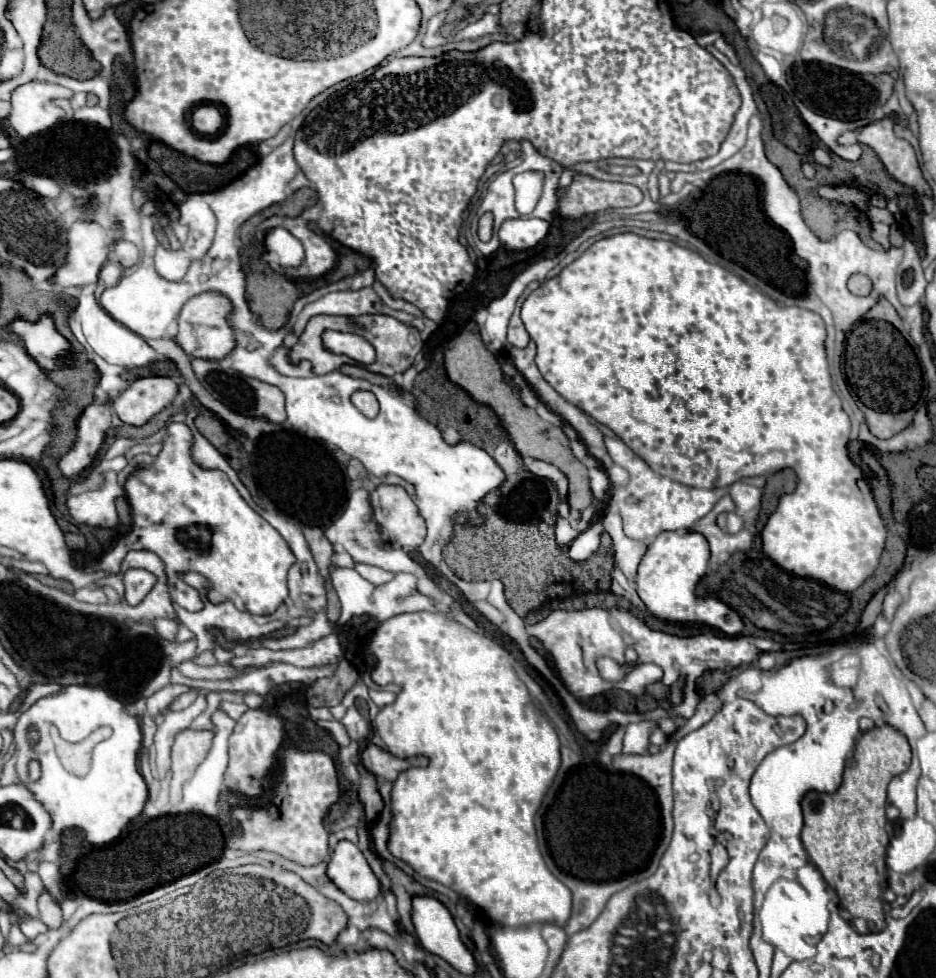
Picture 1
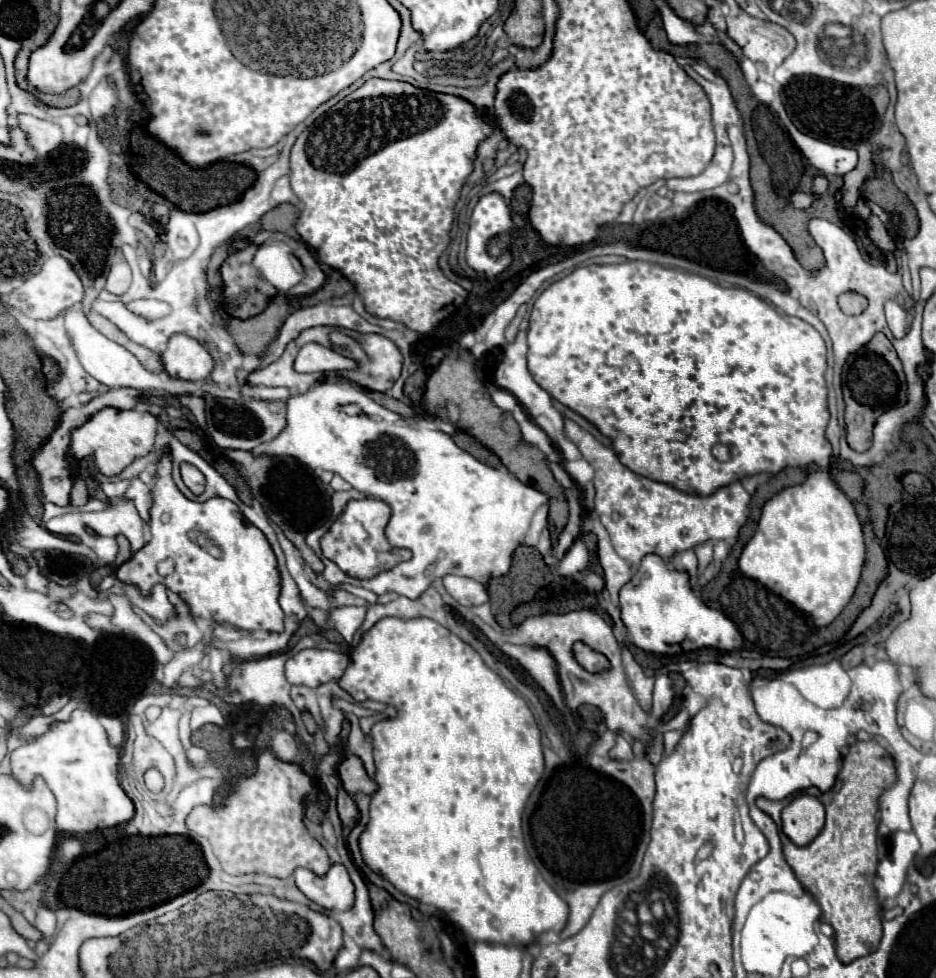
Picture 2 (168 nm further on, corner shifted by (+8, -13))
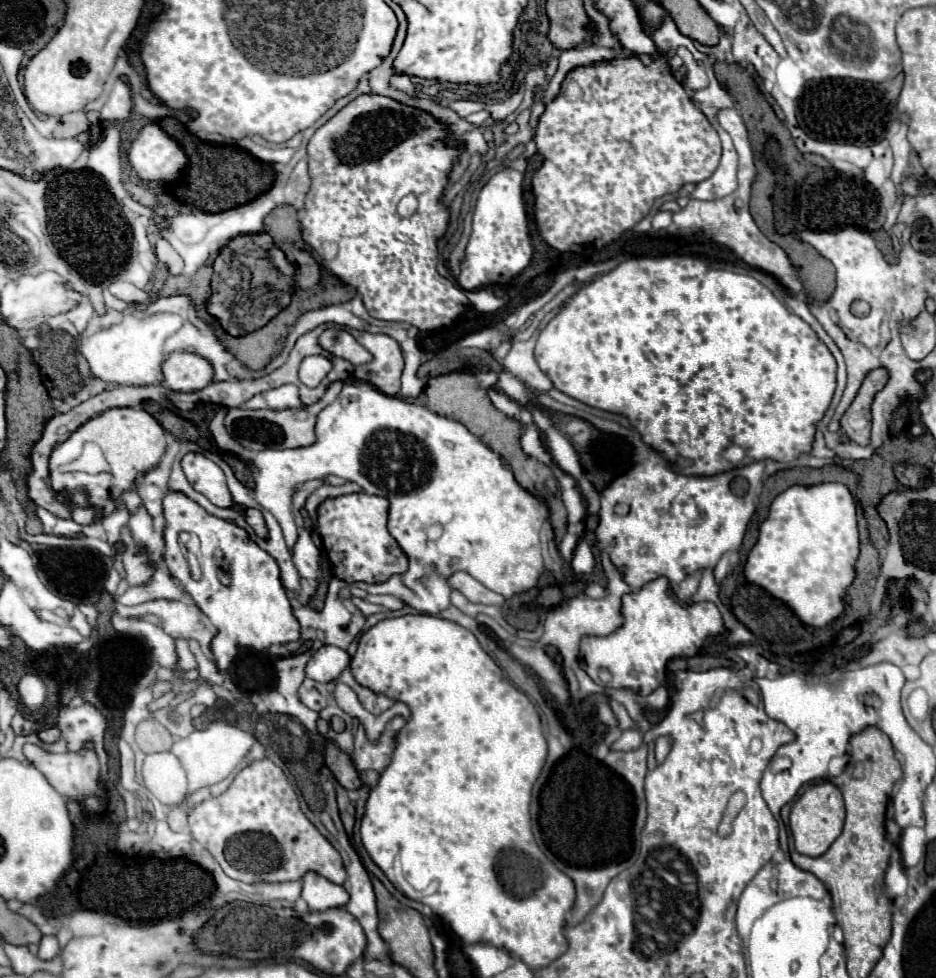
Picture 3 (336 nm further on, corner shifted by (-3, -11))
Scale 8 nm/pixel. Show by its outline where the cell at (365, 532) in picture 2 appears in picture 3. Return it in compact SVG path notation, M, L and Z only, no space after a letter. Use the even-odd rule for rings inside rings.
M350 493L330 497L318 507L318 533L322 547L334 567L334 577L346 583L366 581L384 583L392 575L400 575L408 569L408 557L386 529L388 499L368 493Z

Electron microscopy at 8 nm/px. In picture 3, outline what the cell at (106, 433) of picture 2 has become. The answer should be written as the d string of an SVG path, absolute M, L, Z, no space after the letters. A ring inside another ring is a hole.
M124 407L124 409L108 409L104 413L100 413L98 417L86 421L80 429L76 429L64 443L56 445L52 455L50 455L50 483L52 483L52 489L58 497L58 501L66 503L72 511L72 519L80 525L92 525L96 521L100 521L102 517L110 515L114 509L110 505L110 509L106 509L108 505L96 505L98 499L102 501L114 501L118 495L110 495L110 493L104 493L104 497L98 497L96 493L90 493L88 495L88 505L86 507L80 507L76 503L72 503L72 493L76 489L66 489L70 487L70 481L64 483L64 473L60 473L60 465L66 465L74 459L80 457L82 453L82 447L84 443L96 443L100 445L100 449L104 451L104 457L106 461L110 463L110 473L126 473L126 471L132 471L132 473L146 473L150 469L154 469L158 463L160 463L160 457L164 455L164 449L166 449L166 431L162 429L162 425L150 415L146 413L144 409L132 409L132 407Z

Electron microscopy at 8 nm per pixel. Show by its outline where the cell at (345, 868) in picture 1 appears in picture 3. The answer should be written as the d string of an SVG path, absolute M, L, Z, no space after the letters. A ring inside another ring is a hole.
M306 873L302 883L304 883L302 899L308 903L310 911L326 911L348 903L348 893L344 887L330 883L328 879L316 873Z

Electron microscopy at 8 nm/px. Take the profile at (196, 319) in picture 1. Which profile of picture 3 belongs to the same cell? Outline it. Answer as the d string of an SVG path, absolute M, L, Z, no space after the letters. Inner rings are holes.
M172 353L162 365L162 385L180 391L194 393L212 383L212 365L194 353Z

